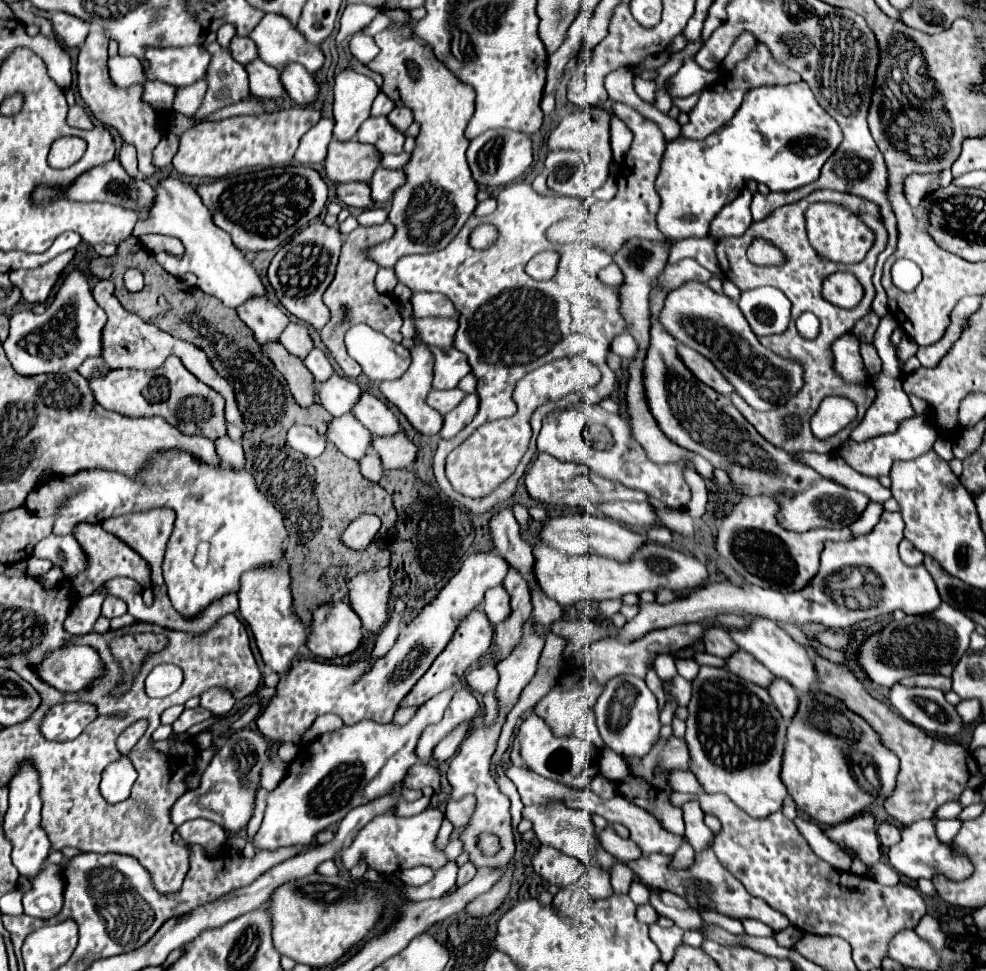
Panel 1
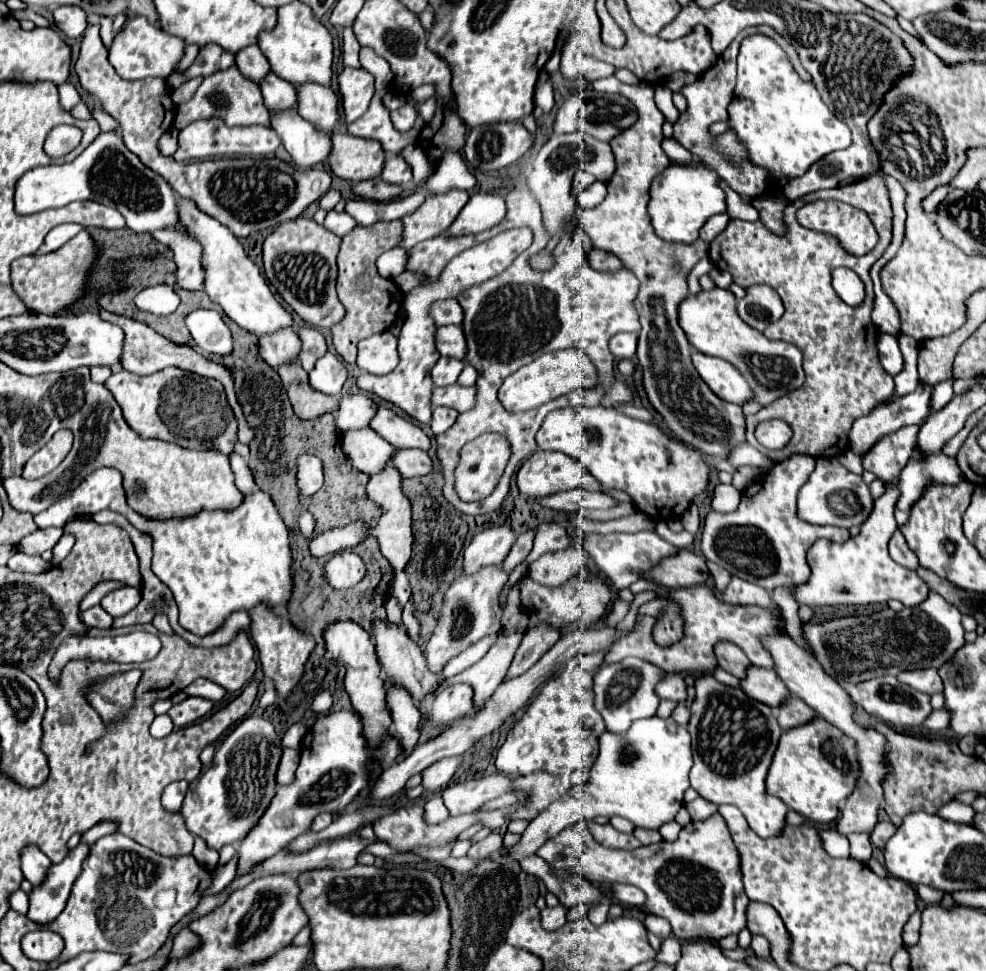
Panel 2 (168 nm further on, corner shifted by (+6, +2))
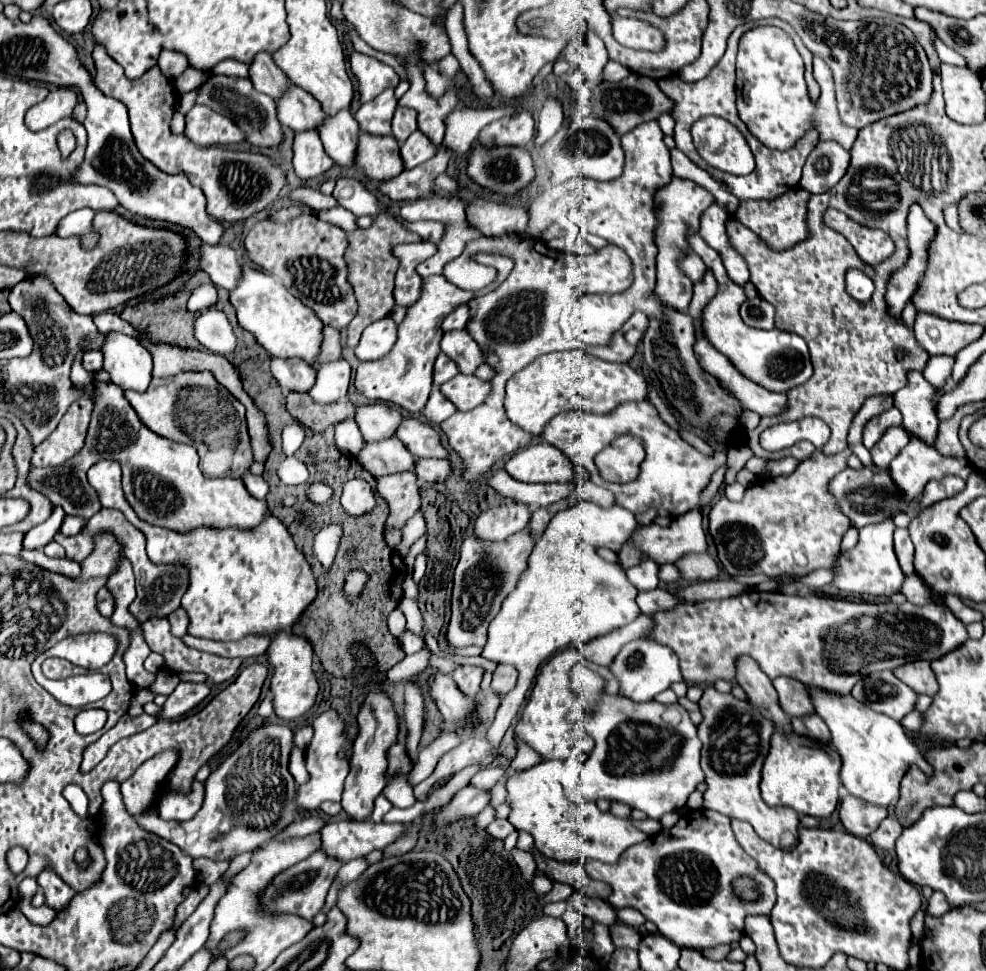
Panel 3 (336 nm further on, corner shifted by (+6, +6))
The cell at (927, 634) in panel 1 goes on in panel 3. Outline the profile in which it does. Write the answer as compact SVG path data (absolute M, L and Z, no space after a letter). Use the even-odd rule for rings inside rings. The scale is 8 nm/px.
M744 592L740 596L726 598L724 600L704 600L702 604L679 604L670 611L660 611L652 615L654 618L654 630L648 638L670 646L678 658L680 658L680 670L686 680L686 684L696 686L710 686L716 680L726 680L732 686L738 686L736 682L736 660L740 656L750 656L758 662L762 672L774 680L778 676L790 676L806 686L846 696L854 688L854 684L878 670L894 670L896 666L902 666L906 662L914 660L934 660L948 652L952 652L956 646L962 646L968 638L966 626L940 602L934 600L928 606L916 606L910 602L894 604L856 604L848 600L836 600L826 596L788 596L782 592Z

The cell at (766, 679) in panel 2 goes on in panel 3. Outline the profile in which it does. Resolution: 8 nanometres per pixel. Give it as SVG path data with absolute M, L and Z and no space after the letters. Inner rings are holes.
M780 676L774 680L774 688L780 696L780 706L784 708L788 716L802 718L802 716L810 716L816 712L812 704L812 696L802 682Z

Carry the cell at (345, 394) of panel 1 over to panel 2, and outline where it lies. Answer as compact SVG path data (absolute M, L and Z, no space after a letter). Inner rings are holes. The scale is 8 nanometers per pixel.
M344 394L340 396L340 406L334 412L336 426L344 432L350 428L368 426L372 414L376 414L376 404L364 394Z

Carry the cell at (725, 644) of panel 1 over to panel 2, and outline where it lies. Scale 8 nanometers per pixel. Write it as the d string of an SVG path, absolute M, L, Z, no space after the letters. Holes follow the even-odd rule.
M718 642L714 646L714 654L718 660L718 666L726 672L734 674L736 678L744 678L746 668L750 666L750 660L742 654L742 650L732 642Z

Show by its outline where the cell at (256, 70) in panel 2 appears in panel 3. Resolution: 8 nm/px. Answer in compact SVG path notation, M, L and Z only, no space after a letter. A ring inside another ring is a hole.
M258 54L256 62L250 66L250 80L256 90L268 94L274 100L280 100L290 88L288 76L274 64L270 54Z

